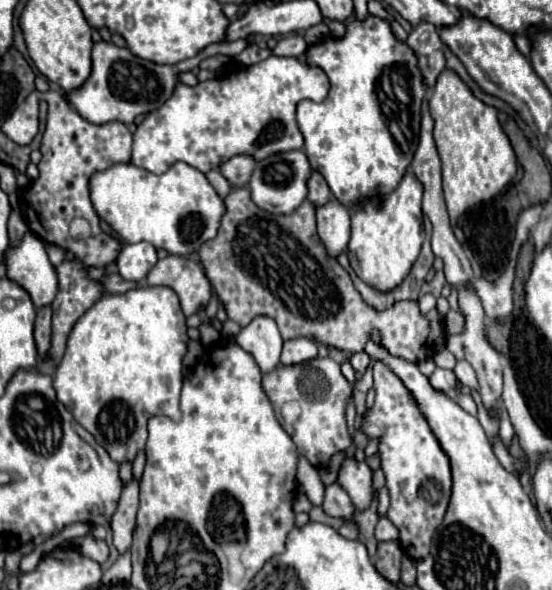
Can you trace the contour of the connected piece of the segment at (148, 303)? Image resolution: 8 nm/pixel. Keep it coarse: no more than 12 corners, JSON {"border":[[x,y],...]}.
{"border":[[165,286],[105,294],[57,400],[115,462],[179,418],[187,318]]}

